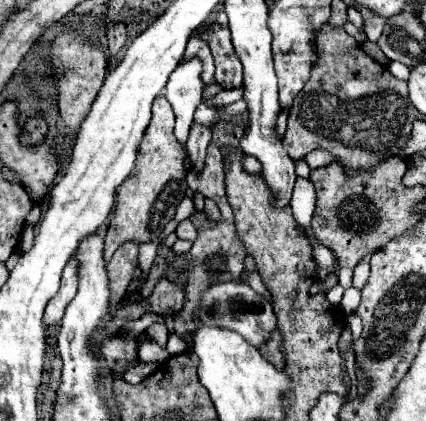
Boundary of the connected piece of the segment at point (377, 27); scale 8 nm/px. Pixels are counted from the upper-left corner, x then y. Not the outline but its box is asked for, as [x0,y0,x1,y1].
[364,16,386,42]

